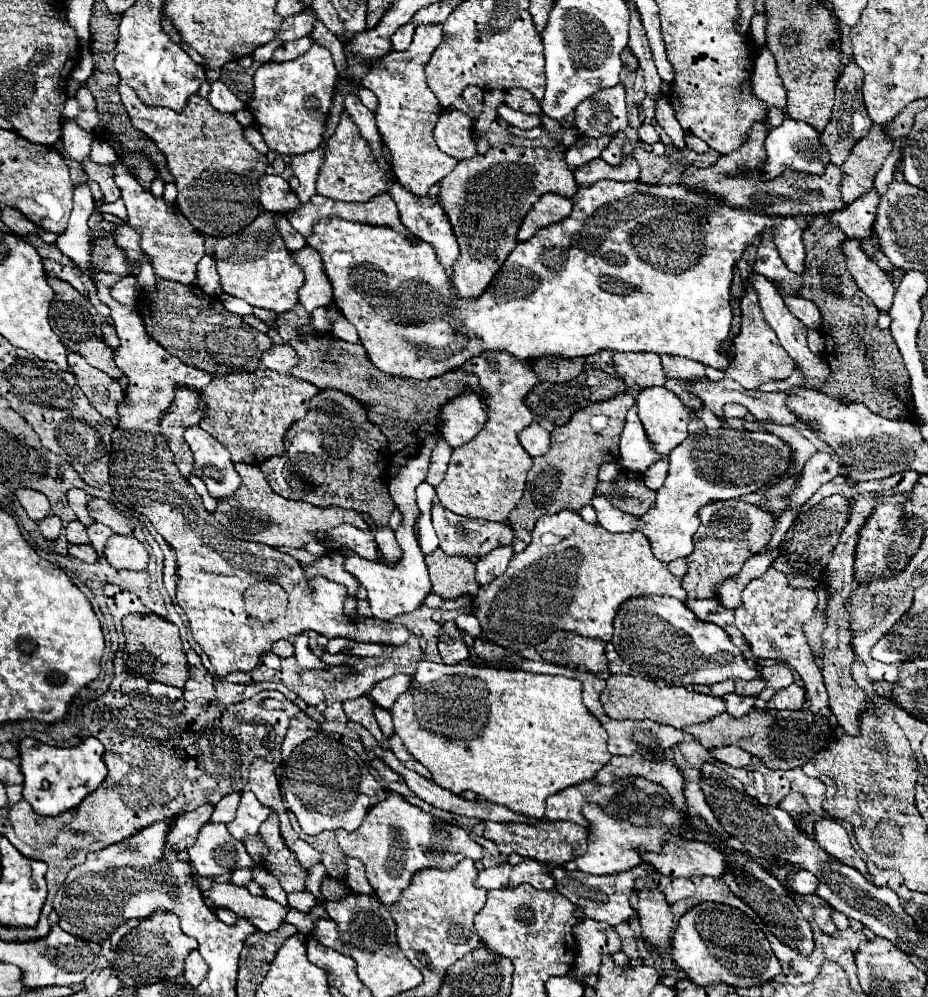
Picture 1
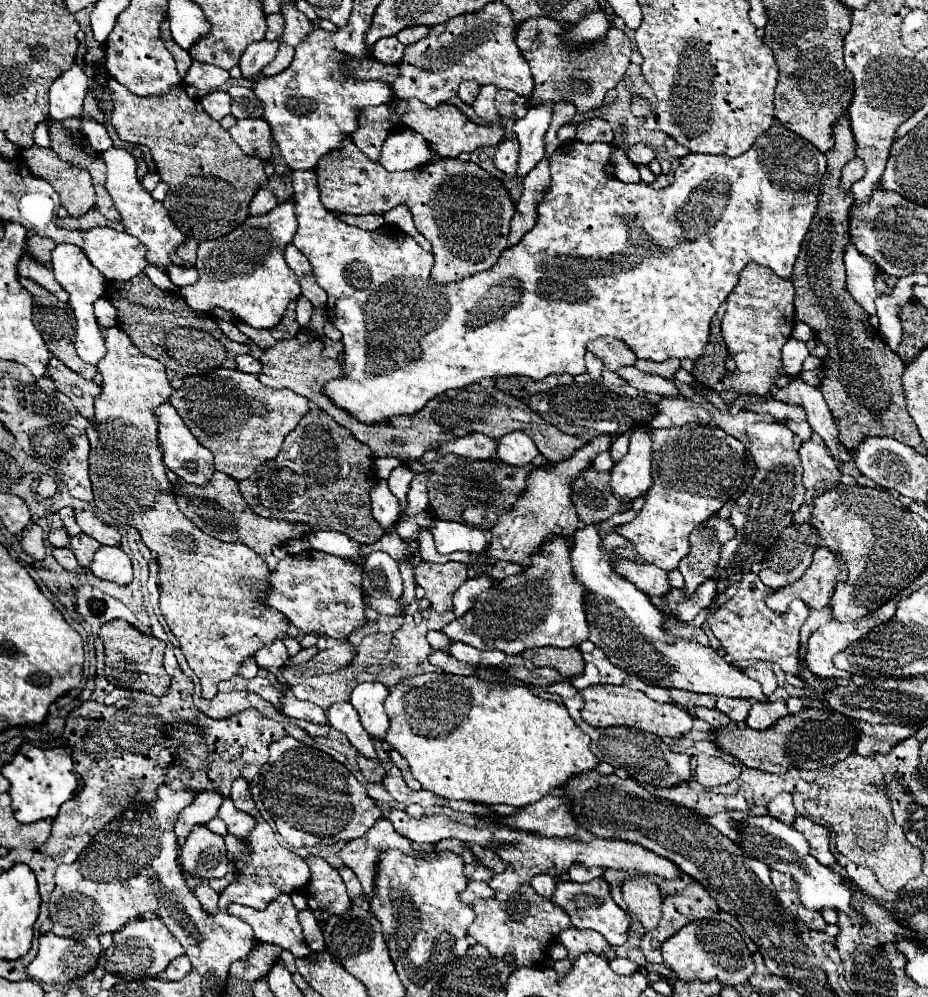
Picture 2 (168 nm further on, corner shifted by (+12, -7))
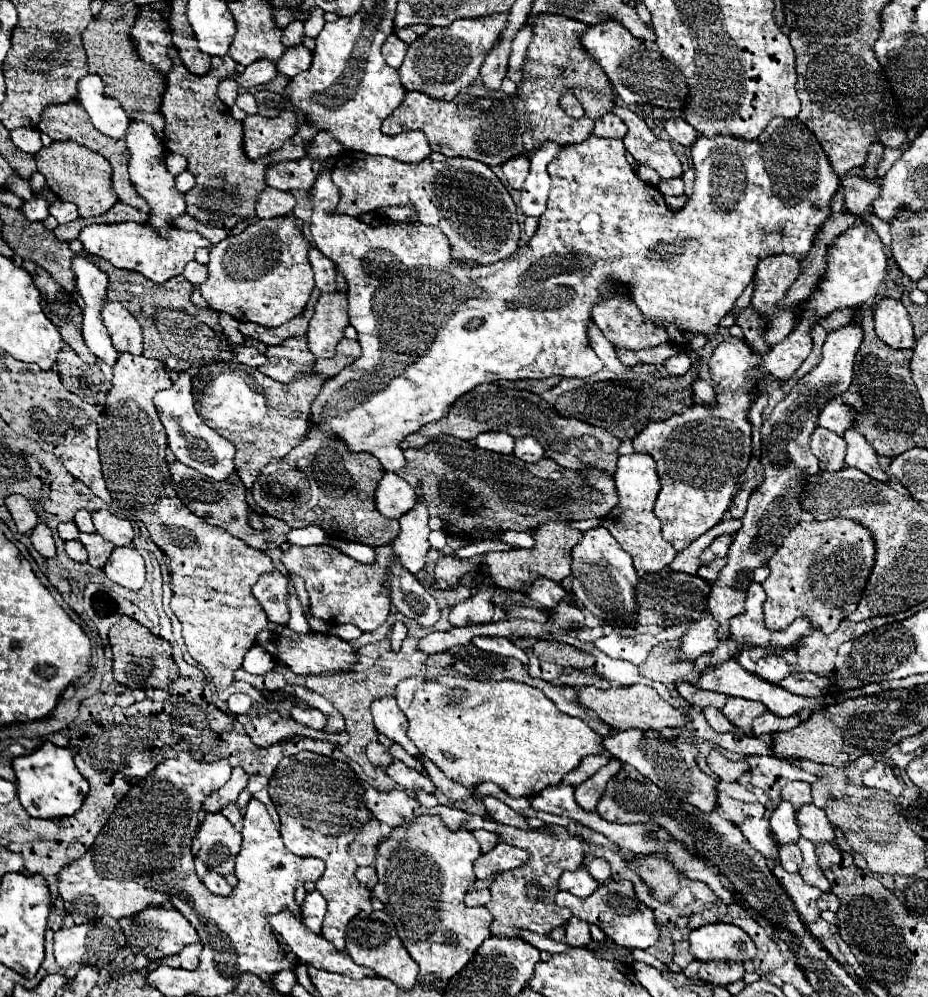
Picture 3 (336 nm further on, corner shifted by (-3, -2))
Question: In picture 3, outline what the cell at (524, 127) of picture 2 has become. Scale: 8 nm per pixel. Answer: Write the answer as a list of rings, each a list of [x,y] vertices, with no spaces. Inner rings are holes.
[[[545,144],[531,158],[531,170],[521,190],[521,210],[525,216],[539,218],[545,212],[545,204],[549,198],[549,174],[547,164],[555,158],[559,146]]]

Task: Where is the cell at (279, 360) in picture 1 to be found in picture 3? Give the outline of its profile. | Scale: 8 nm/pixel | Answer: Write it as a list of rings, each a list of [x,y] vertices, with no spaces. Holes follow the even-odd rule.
[[[237,346],[237,348],[233,350],[233,356],[235,356],[235,360],[237,360],[239,364],[253,366],[253,368],[263,366],[263,362],[265,362],[265,356],[263,356],[263,354],[259,354],[255,348],[247,348],[247,346]]]

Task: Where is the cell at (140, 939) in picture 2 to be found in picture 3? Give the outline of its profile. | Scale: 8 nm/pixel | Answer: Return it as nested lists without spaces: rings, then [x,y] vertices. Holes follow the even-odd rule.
[[[149,906],[149,908],[141,910],[139,914],[123,920],[123,932],[127,936],[127,946],[131,948],[131,952],[143,954],[149,960],[161,960],[165,956],[179,954],[179,950],[183,950],[183,946],[199,940],[195,928],[187,922],[187,918],[179,910],[175,910],[175,908],[167,910],[163,906]]]

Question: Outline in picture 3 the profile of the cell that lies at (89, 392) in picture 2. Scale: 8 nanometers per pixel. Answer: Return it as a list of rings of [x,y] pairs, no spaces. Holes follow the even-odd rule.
[[[69,348],[57,354],[55,370],[61,376],[61,384],[81,396],[87,404],[105,404],[105,396],[111,390],[111,382],[105,380],[99,364],[83,364],[83,360]]]

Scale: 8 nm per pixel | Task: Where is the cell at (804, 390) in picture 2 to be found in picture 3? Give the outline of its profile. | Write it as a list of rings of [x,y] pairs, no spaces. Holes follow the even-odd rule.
[[[855,428],[847,430],[845,440],[847,440],[845,464],[853,466],[853,468],[859,468],[861,472],[865,472],[867,476],[871,476],[871,478],[875,478],[879,482],[889,484],[889,476],[881,470],[875,450],[869,446],[869,442]]]

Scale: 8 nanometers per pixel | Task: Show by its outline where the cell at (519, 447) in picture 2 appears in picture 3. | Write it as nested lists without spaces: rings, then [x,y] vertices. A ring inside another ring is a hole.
[[[519,438],[515,440],[513,454],[525,462],[537,462],[539,458],[543,458],[543,448],[535,438]]]

